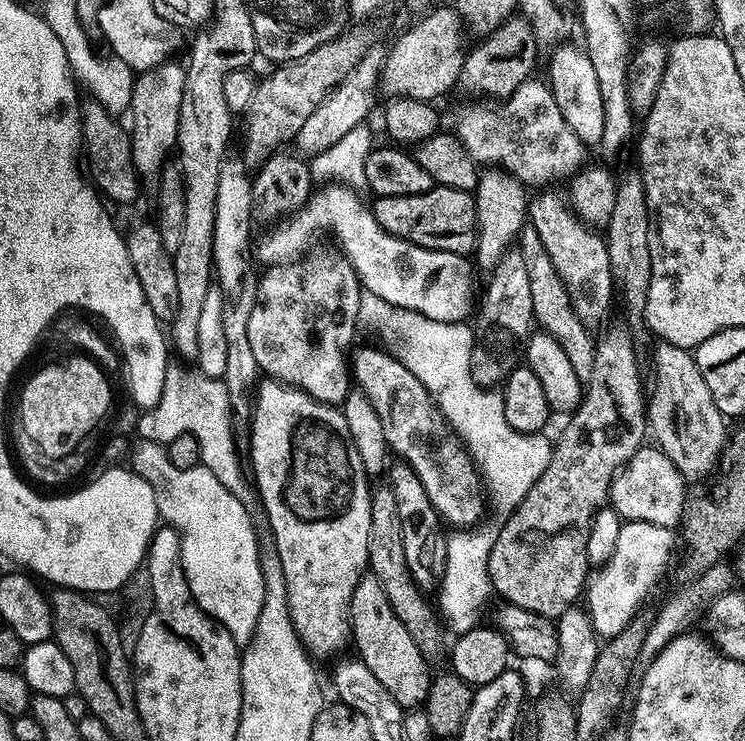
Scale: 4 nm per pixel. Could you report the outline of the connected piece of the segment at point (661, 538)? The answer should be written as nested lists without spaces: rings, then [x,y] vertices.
[[[644,521],[621,523],[618,542],[614,542],[614,554],[610,554],[605,564],[599,565],[589,575],[582,593],[583,607],[597,637],[609,638],[618,635],[634,618],[652,587],[663,578],[664,571],[672,560],[672,542],[674,546],[673,529],[651,525],[650,522]]]

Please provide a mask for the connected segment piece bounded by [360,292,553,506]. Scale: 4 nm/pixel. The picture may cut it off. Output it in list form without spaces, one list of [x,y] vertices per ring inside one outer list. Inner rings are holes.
[[[364,292],[360,298],[360,324],[369,324],[395,340],[400,349],[398,358],[406,370],[410,370],[410,374],[426,386],[448,420],[448,425],[464,441],[483,479],[487,481],[487,491],[491,495],[493,492],[507,506],[515,506],[524,500],[538,478],[542,478],[552,457],[553,445],[550,440],[548,444],[547,435],[512,429],[510,422],[506,422],[503,395],[489,394],[474,383],[470,374],[473,329],[464,322],[447,324],[426,318],[421,312],[399,308],[369,292]]]

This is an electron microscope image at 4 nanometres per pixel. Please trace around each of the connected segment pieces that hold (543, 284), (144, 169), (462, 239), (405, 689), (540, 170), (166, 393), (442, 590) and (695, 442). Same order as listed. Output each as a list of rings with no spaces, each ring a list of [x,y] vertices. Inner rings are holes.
[[[525,223],[524,229],[518,237],[518,255],[522,262],[526,262],[526,274],[530,277],[530,302],[534,302],[532,315],[535,323],[543,331],[548,332],[566,350],[566,358],[574,366],[581,382],[586,382],[594,371],[594,354],[596,353],[596,340],[591,336],[589,325],[582,323],[570,300],[570,294],[566,292],[566,286],[558,270],[554,268],[554,262],[550,262],[550,254],[546,254],[546,246],[542,246],[542,238],[538,238],[538,230],[534,226]]]
[[[165,62],[154,66],[150,70],[139,73],[132,81],[132,107],[130,117],[130,139],[132,141],[132,164],[136,168],[137,176],[145,181],[152,180],[160,172],[160,167],[168,160],[168,155],[173,155],[177,147],[176,139],[178,138],[178,122],[182,114],[182,98],[186,94],[186,74],[187,67],[183,63],[171,64]]]
[[[434,186],[426,194],[410,194],[406,198],[375,197],[370,204],[374,218],[382,230],[430,250],[446,250],[459,256],[471,253],[476,247],[476,202],[471,192]]]
[[[371,574],[361,576],[358,586],[354,586],[354,594],[348,607],[350,621],[350,640],[358,651],[358,659],[390,690],[390,694],[401,708],[411,710],[423,705],[424,699],[432,685],[433,673],[428,672],[425,653],[410,638],[410,630],[402,626],[398,614],[394,614],[394,606],[390,606],[390,598],[386,598],[386,590],[382,590],[382,582]]]
[[[536,79],[522,82],[514,94],[501,100],[476,98],[473,104],[462,105],[456,116],[454,135],[477,165],[499,166],[525,186],[550,186],[554,180],[571,178],[585,167],[586,145],[566,126],[551,87],[543,79]]]
[[[176,362],[169,363],[166,382],[163,383],[162,398],[153,408],[141,411],[136,420],[136,436],[155,444],[167,446],[178,438],[178,434],[187,432],[198,442],[200,464],[226,486],[236,496],[243,497],[250,488],[244,482],[244,472],[240,458],[236,454],[238,438],[232,426],[232,407],[227,398],[227,388],[223,379],[210,379],[208,376],[193,374],[190,376]]]
[[[456,530],[448,536],[446,546],[446,570],[440,579],[438,597],[444,608],[452,608],[448,616],[448,624],[453,633],[468,632],[477,627],[478,610],[483,606],[492,592],[492,583],[488,577],[488,559],[492,549],[493,537],[480,530]]]
[[[660,342],[655,346],[657,348],[652,352],[652,384],[650,380],[650,391],[646,396],[646,415],[648,418],[649,431],[651,432],[651,435],[654,434],[657,440],[655,441],[657,447],[675,464],[682,479],[684,479],[687,483],[692,484],[692,482],[698,482],[706,476],[708,478],[709,474],[717,469],[717,464],[720,461],[720,455],[723,452],[728,439],[728,429],[726,430],[726,424],[728,424],[728,422],[718,410],[718,406],[715,405],[714,398],[710,398],[710,390],[706,386],[706,381],[702,379],[702,370],[698,370],[695,355],[693,355],[689,349],[679,348],[673,344],[665,344]]]

